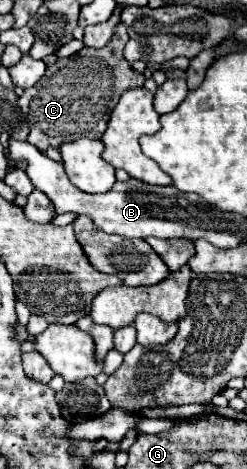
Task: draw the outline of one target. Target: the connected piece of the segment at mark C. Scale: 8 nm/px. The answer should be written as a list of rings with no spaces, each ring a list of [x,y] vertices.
[[[117,24],[115,36],[107,42],[105,48],[81,48],[69,58],[59,58],[55,64],[47,66],[43,80],[33,88],[25,88],[19,98],[21,114],[29,124],[27,140],[37,146],[41,152],[47,148],[57,148],[63,142],[93,138],[99,140],[111,112],[111,98],[117,104],[117,96],[125,88],[143,87],[145,77],[133,70],[131,64],[123,58],[123,46],[127,44],[127,30],[123,24]]]

